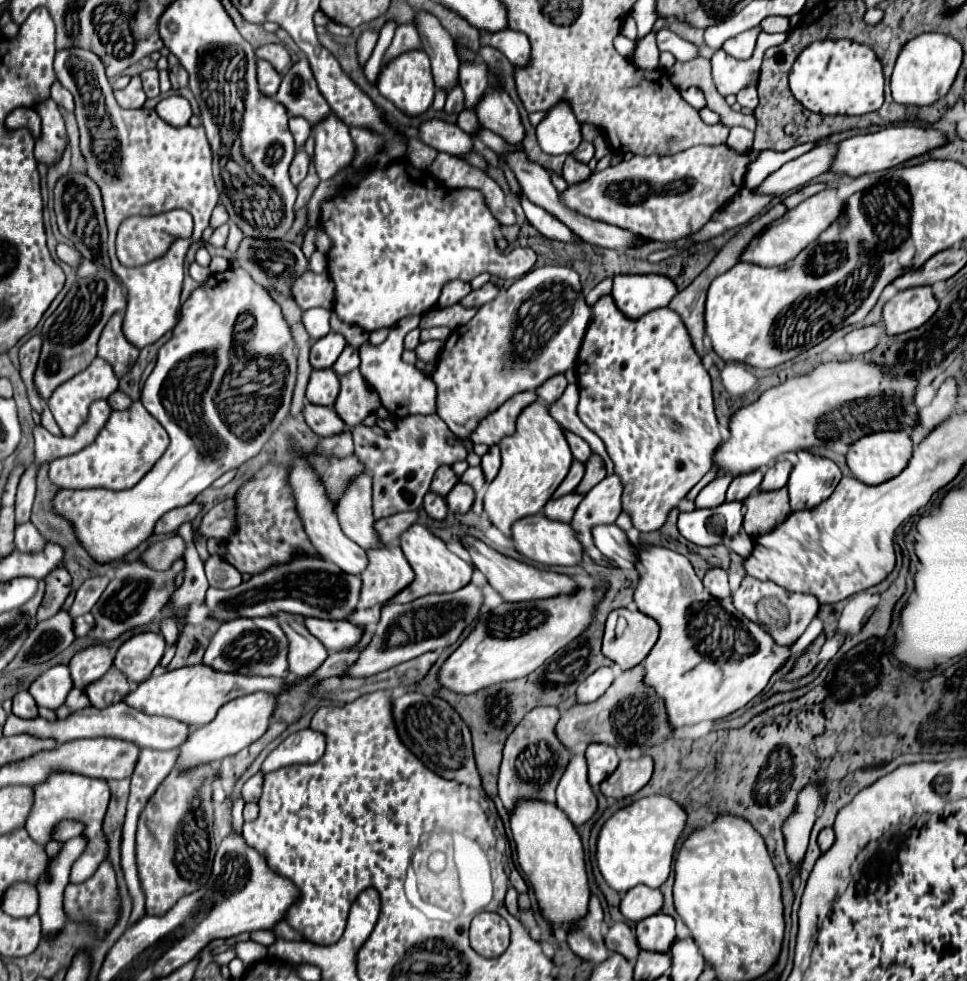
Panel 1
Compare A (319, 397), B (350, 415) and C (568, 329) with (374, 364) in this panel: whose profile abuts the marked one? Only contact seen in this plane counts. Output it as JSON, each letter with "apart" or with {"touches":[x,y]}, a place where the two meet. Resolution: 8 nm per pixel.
{"A":"apart","B":{"touches":[370,386]},"C":{"touches":[436,392]}}

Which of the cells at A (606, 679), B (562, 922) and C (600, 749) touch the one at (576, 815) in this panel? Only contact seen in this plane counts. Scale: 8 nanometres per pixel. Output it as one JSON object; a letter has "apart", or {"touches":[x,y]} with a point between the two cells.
{"A":"apart","B":{"touches":[566,815]},"C":{"touches":[587,769]}}

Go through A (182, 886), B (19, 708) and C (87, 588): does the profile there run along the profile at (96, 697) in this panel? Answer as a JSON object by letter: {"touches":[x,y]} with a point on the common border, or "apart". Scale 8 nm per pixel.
{"A":"apart","B":"apart","C":"apart"}

